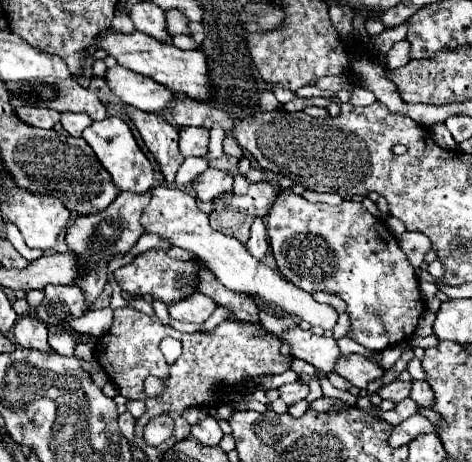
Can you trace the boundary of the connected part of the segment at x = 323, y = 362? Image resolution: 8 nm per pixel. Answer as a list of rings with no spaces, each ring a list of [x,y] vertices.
[[[300,326],[286,330],[278,338],[282,344],[290,346],[290,356],[306,360],[324,372],[332,372],[334,362],[340,356],[340,350],[338,350],[338,344],[334,338],[316,336],[310,330],[302,330]]]

